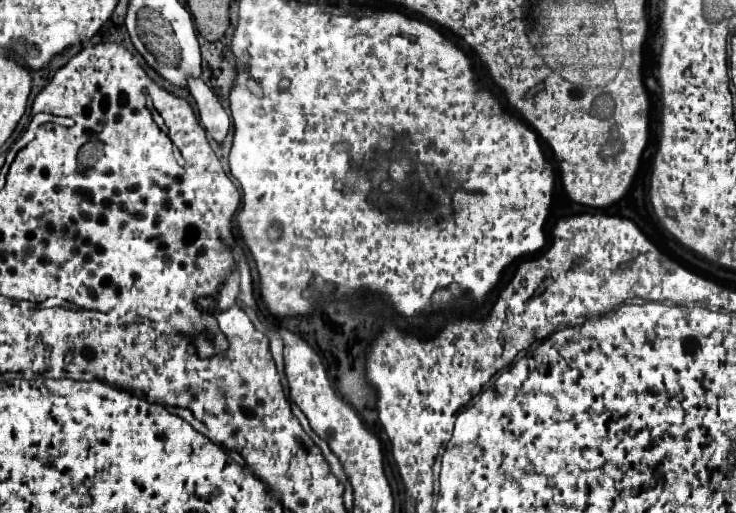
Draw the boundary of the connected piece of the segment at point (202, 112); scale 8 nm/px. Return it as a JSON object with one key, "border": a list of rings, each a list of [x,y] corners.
{"border":[[[189,79],[189,93],[195,97],[199,107],[199,119],[201,127],[207,131],[209,137],[213,137],[217,143],[221,143],[229,131],[231,119],[221,107],[215,93],[209,89],[207,83],[201,79]]]}

